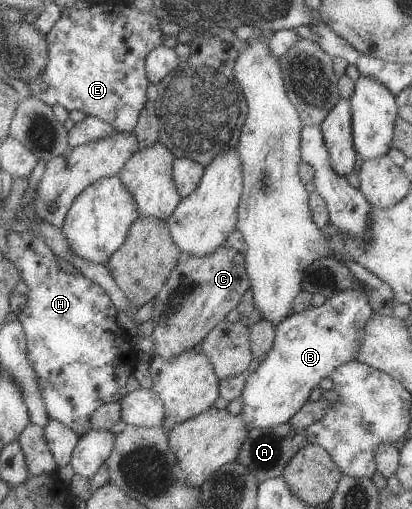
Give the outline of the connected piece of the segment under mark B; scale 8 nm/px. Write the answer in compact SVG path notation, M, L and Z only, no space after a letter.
M343 290L333 292L320 306L311 305L301 312L291 312L276 324L271 348L253 373L245 372L240 415L246 426L271 428L287 423L307 402L309 392L320 380L330 376L341 364L357 361L365 325L373 314L366 292Z

